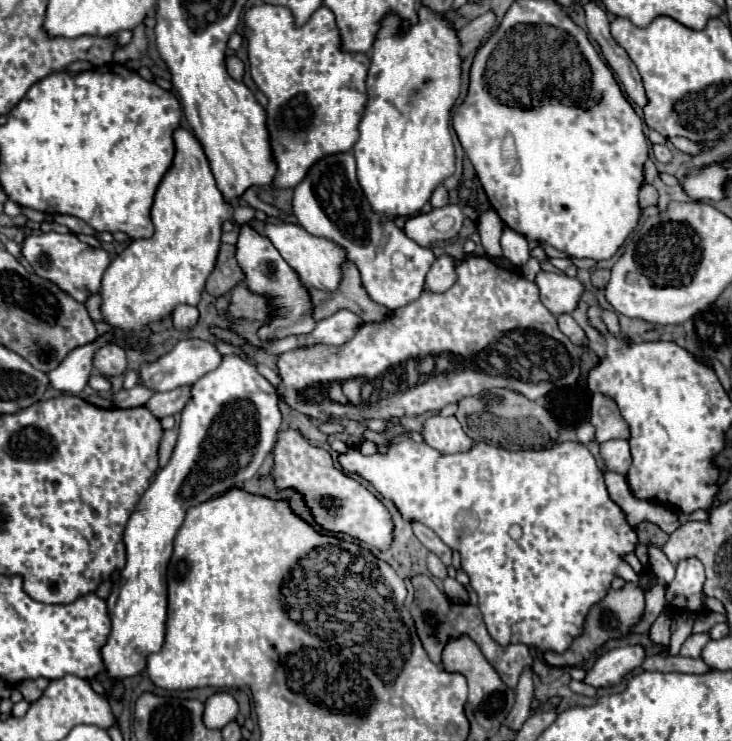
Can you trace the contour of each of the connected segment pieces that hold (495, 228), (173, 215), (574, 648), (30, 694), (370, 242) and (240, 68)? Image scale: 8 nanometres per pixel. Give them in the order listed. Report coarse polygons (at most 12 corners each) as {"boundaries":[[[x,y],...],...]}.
{"boundaries":[[[494,209],[480,215],[478,233],[484,251],[500,259],[502,219]],[[174,129],[148,239],[110,263],[104,319],[138,331],[198,305],[232,207]],[[626,583],[590,609],[586,631],[552,667],[574,667],[644,619],[644,593]],[[22,681],[16,689],[28,703],[36,701],[50,681]],[[352,153],[294,189],[298,223],[336,241],[370,299],[416,301],[434,263],[362,193]],[[226,57],[228,75],[242,81],[244,63],[234,57]]]}

